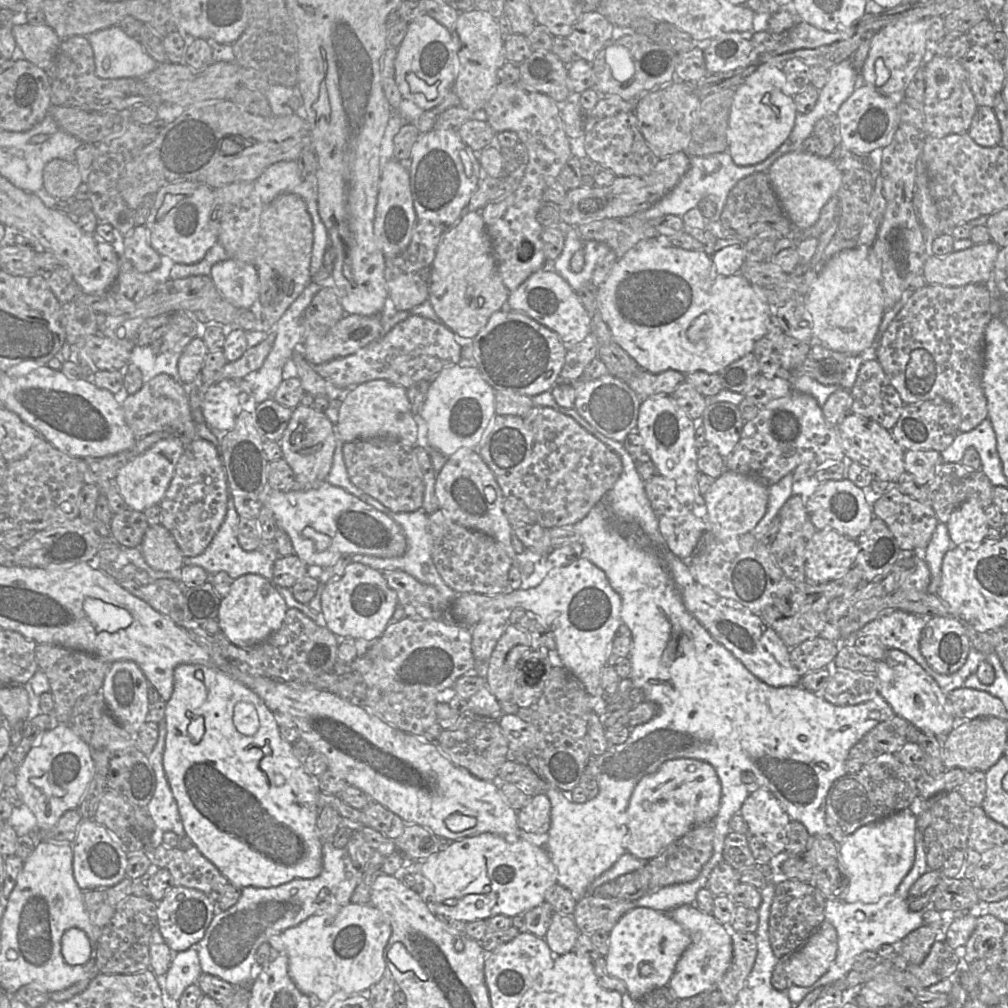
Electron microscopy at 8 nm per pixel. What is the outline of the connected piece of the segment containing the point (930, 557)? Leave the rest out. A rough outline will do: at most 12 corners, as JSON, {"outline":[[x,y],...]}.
{"outline":[[939,522],[922,559],[937,594],[945,554],[954,545],[947,524]]}

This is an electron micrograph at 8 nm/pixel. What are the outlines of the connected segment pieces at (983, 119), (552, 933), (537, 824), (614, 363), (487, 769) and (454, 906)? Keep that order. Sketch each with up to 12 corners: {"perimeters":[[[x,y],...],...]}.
{"perimeters":[[[978,106],[968,133],[980,146],[1001,144],[993,107]],[[553,913],[545,941],[551,952],[573,951],[580,931],[571,915]],[[540,792],[517,812],[523,834],[547,834],[550,801]],[[592,282],[576,291],[598,344],[580,380],[625,381],[641,402],[671,395],[685,380],[674,369],[650,373],[614,341]],[[465,714],[437,745],[453,764],[494,781],[509,759],[499,720]],[[483,833],[422,861],[413,889],[466,923],[523,915],[558,884],[545,847]]]}

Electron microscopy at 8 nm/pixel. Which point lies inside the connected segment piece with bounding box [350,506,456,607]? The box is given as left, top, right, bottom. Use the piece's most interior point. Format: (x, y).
(417, 561)

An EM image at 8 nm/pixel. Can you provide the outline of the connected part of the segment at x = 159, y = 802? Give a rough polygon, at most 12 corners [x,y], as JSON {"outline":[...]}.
{"outline":[[166,720],[148,755],[156,787],[146,806],[158,832],[186,833],[163,767]]}

